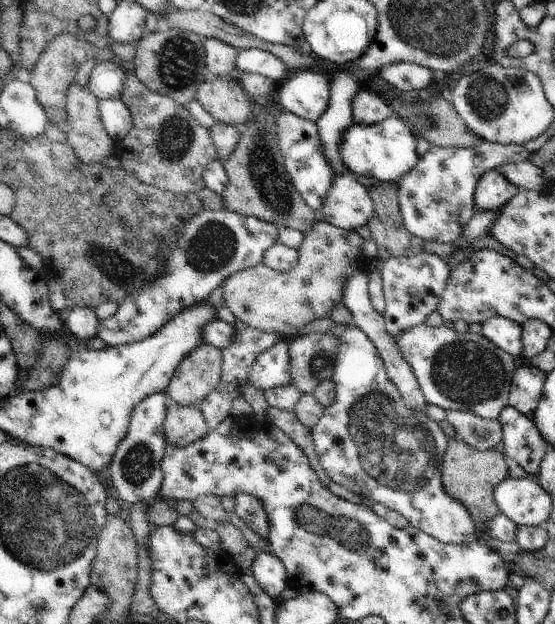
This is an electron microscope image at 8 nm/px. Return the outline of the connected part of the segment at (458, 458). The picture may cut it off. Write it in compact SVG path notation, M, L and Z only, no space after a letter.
M456 438L448 440L446 455L442 461L444 489L456 501L468 507L476 522L476 529L480 533L486 530L486 523L500 512L493 493L496 486L509 476L510 464L505 453L497 452L496 449L478 451L470 447L466 441Z

